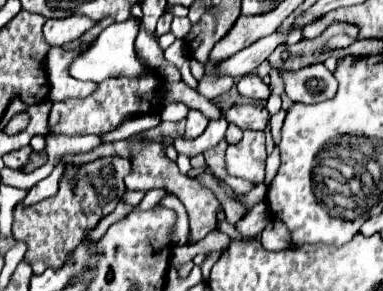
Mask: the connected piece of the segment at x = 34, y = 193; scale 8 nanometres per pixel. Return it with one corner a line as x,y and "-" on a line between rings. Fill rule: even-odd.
60,162
48,178
40,180
38,184
34,184
34,186
28,190
26,198
24,198
20,204
22,204
22,206
32,206
32,204
38,204
38,202
44,200
44,198
56,196
56,194
58,194
58,184
60,184
62,176
66,174
66,166
68,166
66,162

